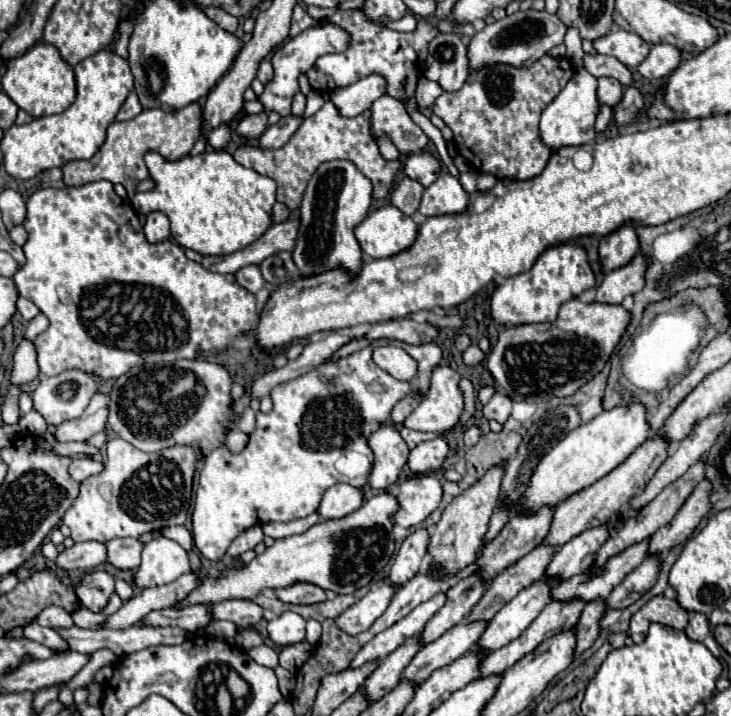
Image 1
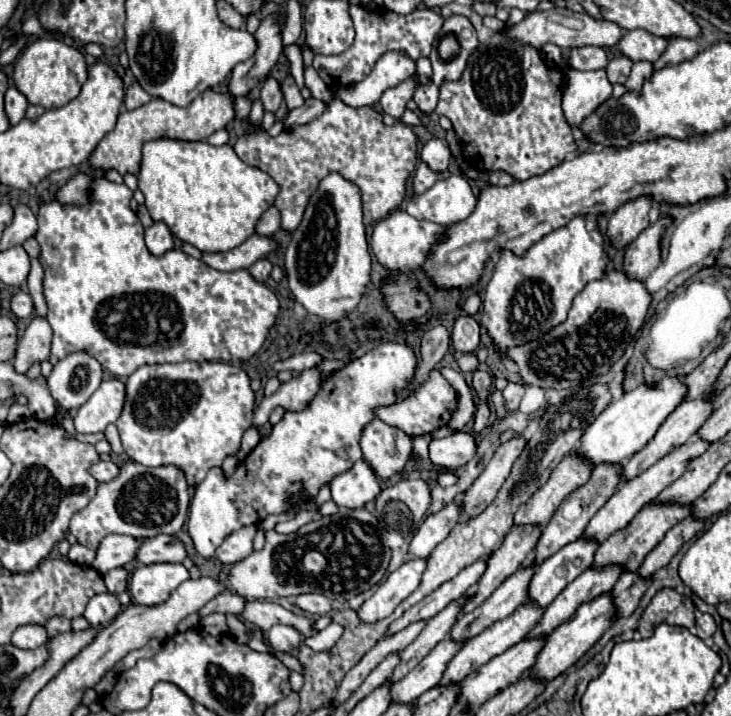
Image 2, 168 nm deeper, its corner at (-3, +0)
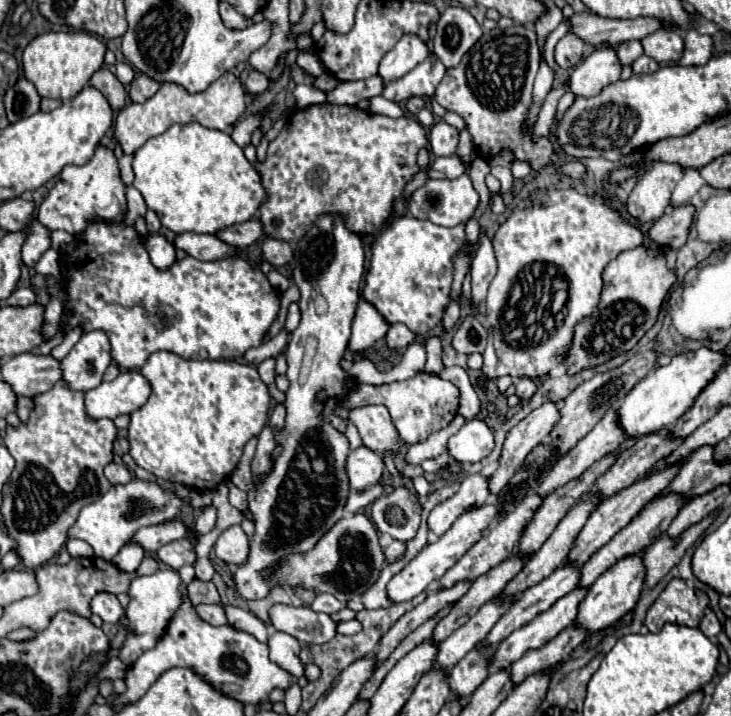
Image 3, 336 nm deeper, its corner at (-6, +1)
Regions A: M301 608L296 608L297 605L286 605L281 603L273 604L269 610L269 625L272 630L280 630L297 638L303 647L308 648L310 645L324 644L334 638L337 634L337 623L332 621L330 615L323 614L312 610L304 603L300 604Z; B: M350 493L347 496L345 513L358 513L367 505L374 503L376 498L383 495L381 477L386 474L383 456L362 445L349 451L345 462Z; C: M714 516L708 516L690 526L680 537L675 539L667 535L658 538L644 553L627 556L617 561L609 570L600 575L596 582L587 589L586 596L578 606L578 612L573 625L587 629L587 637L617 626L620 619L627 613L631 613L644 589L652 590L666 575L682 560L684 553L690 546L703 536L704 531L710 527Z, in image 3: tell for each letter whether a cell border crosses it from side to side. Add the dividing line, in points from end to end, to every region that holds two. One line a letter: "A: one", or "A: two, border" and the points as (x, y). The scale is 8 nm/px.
A: one
B: two, border (379, 483), (371, 485), (363, 491), (353, 490), (350, 492)
C: two, border (643, 553), (643, 585), (645, 588)

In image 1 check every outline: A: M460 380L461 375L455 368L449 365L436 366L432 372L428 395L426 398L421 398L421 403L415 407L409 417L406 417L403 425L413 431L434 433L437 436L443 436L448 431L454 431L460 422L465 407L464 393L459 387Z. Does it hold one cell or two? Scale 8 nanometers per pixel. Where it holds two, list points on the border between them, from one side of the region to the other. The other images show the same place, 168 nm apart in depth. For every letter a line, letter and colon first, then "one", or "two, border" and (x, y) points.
A: one

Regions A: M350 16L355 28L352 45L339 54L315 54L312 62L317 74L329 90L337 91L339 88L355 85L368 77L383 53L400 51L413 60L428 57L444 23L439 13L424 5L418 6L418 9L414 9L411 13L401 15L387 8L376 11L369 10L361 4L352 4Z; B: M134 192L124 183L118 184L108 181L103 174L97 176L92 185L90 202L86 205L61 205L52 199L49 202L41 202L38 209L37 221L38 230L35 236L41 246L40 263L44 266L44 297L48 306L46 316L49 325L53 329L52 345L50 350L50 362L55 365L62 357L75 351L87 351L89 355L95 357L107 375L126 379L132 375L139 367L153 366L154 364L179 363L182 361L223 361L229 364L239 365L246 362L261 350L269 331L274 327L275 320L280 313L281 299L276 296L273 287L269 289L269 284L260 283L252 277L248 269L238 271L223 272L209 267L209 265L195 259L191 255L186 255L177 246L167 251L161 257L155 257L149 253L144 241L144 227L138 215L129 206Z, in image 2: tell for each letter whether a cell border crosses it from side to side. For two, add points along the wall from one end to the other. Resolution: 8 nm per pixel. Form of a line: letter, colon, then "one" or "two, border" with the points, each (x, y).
A: one
B: one

